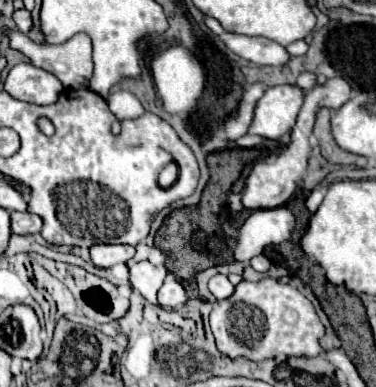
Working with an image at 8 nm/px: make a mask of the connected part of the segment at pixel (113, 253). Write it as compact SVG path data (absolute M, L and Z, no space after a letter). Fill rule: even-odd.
M92 245L90 247L90 255L92 255L92 263L96 267L112 267L116 263L126 263L128 259L134 257L134 247L132 245Z

